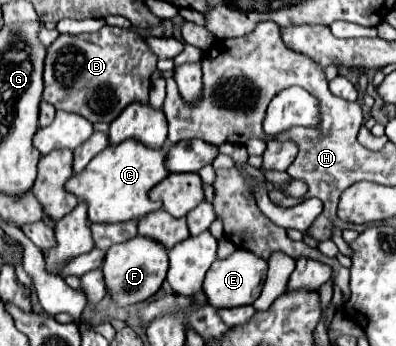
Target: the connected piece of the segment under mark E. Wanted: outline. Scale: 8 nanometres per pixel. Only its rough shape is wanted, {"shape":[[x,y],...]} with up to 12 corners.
{"shape":[[237,249],[217,259],[203,283],[215,309],[251,305],[267,261]]}

